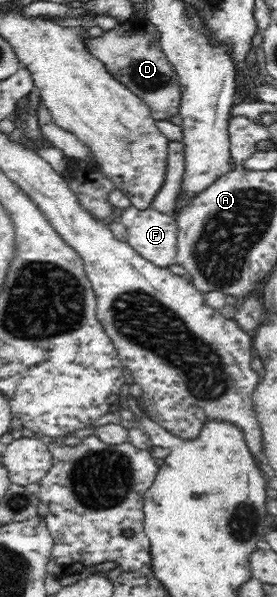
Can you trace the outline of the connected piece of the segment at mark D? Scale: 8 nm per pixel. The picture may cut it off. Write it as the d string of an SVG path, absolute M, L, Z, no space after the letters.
M143 17L118 22L114 29L98 38L87 38L88 50L100 60L122 84L139 96L151 110L154 120L171 120L179 114L180 83L176 70L160 44L160 31Z

